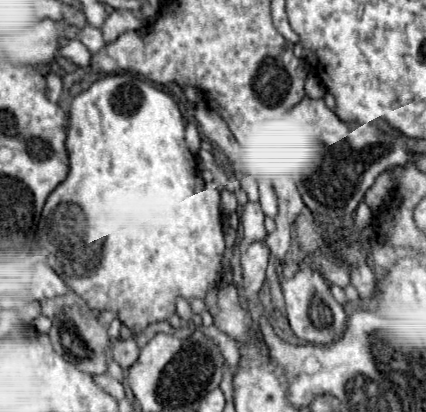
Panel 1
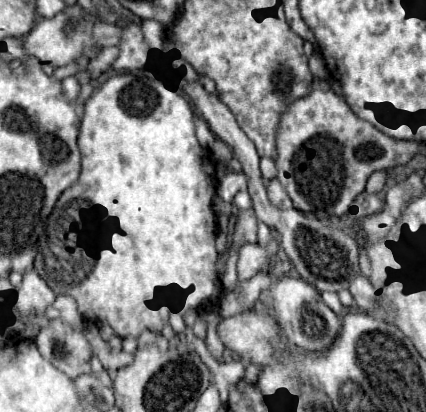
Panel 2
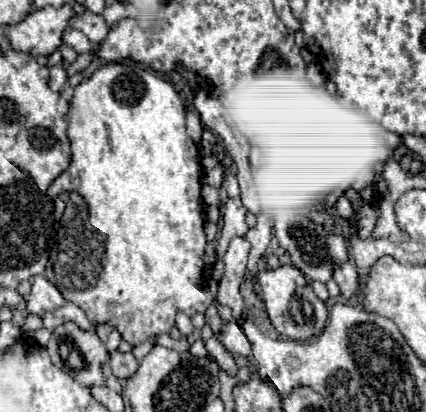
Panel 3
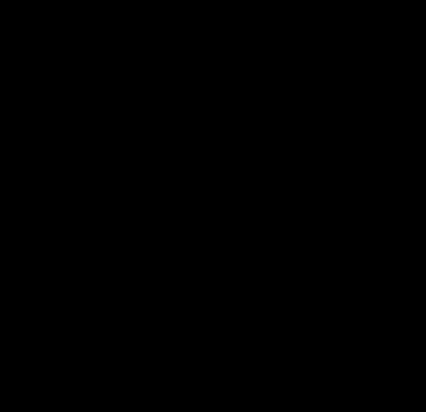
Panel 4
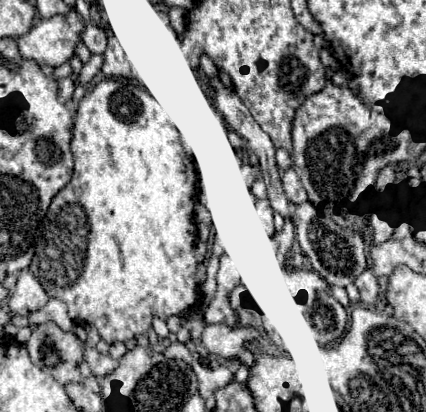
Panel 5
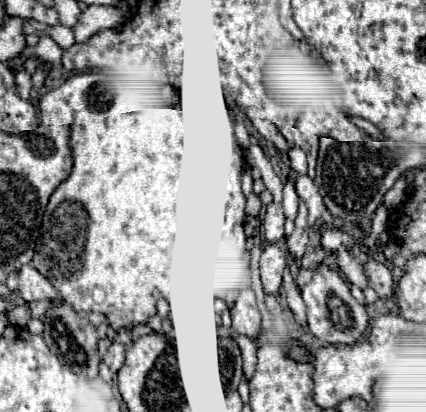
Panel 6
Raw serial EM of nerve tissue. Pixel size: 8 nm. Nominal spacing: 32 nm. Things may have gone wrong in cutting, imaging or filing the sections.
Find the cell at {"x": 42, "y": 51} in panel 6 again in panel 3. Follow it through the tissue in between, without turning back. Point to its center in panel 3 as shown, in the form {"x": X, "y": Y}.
{"x": 77, "y": 39}

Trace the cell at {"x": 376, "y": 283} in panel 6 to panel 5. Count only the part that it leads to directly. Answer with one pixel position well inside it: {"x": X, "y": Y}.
{"x": 369, "y": 288}

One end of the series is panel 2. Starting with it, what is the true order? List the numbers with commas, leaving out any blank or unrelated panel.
2, 5, 3, 1, 6

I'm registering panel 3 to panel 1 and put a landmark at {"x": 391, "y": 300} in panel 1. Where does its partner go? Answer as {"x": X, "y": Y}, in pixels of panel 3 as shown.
{"x": 371, "y": 295}

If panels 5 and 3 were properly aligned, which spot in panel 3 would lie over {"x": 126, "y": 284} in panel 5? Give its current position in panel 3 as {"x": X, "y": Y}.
{"x": 150, "y": 284}

